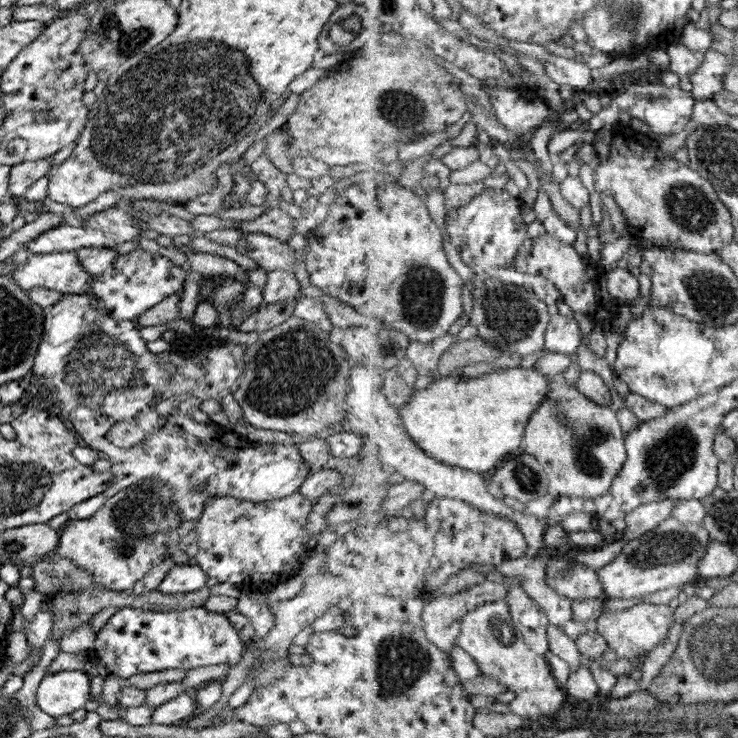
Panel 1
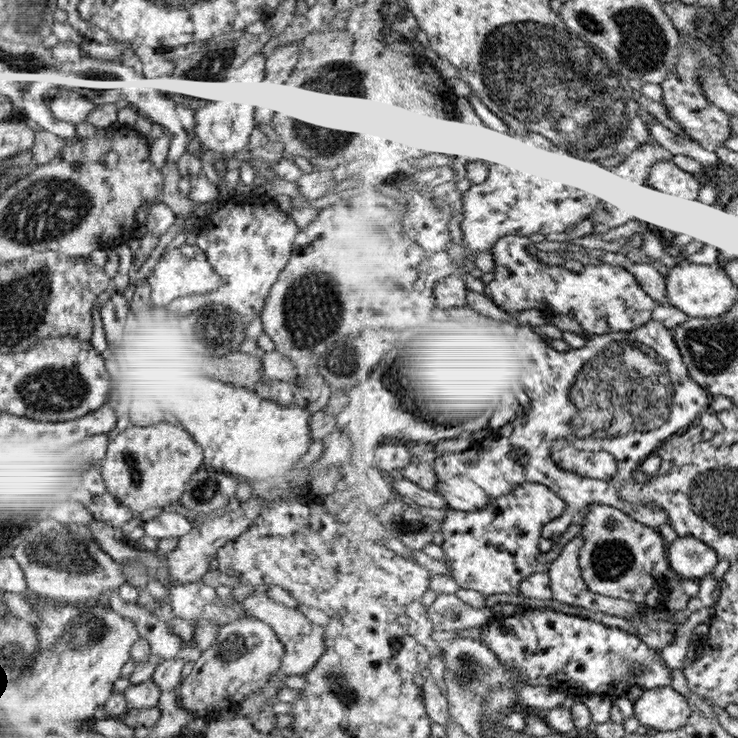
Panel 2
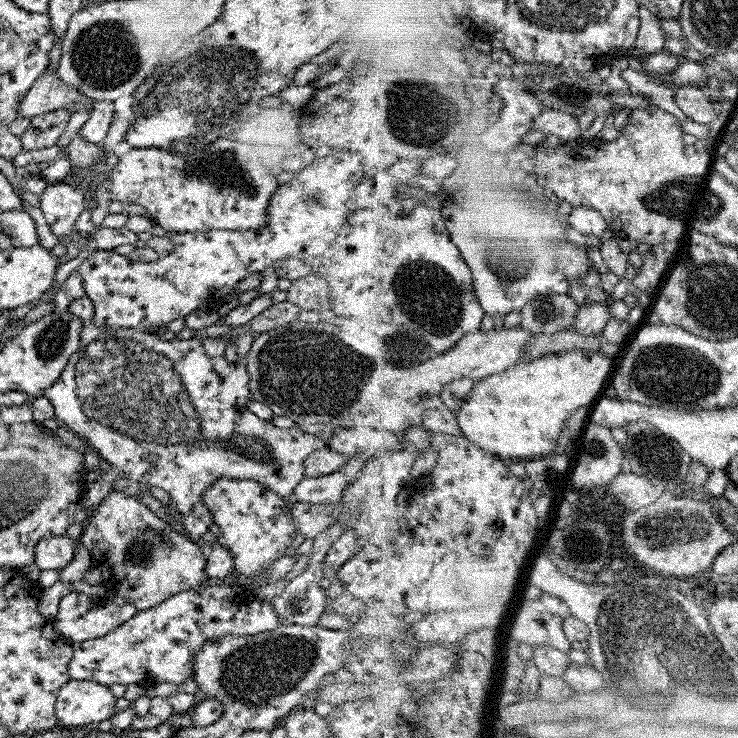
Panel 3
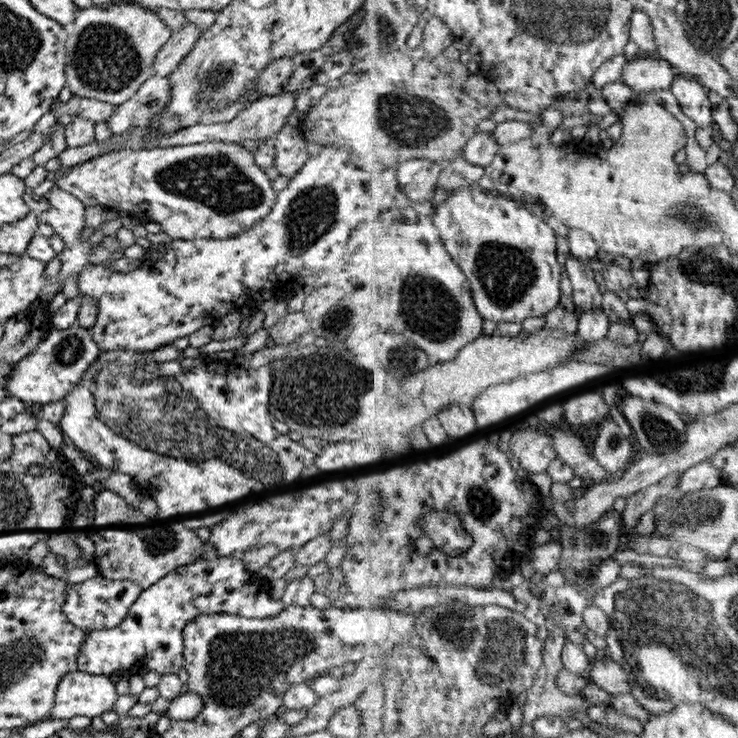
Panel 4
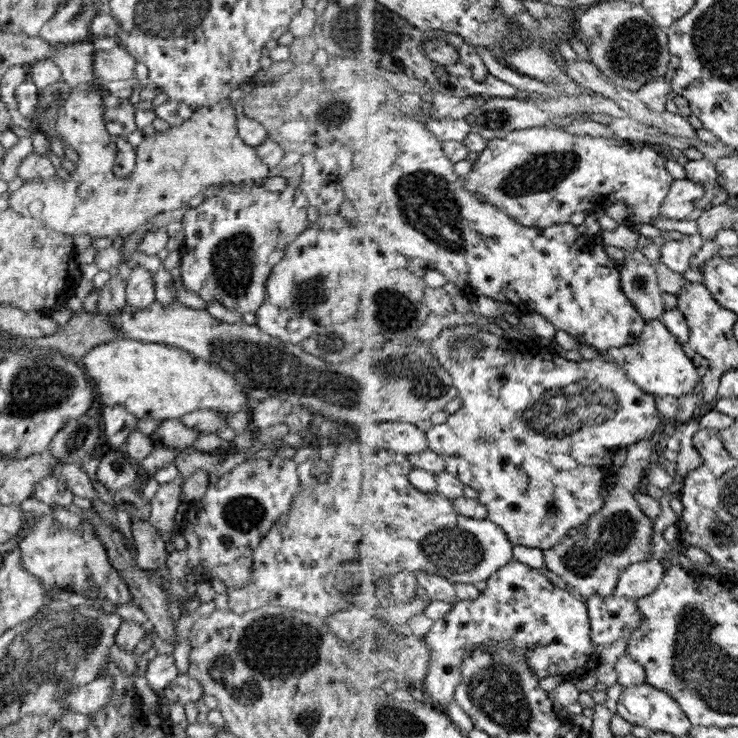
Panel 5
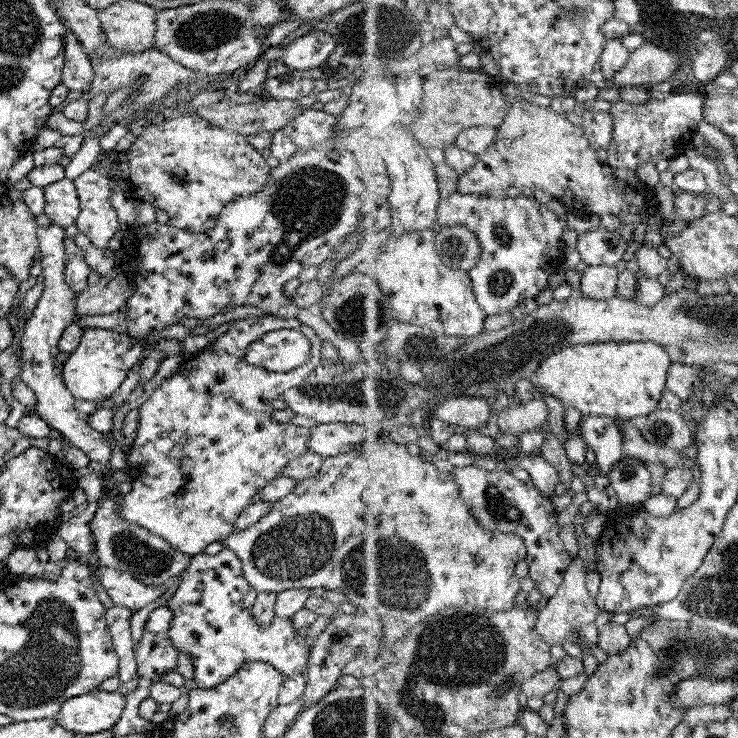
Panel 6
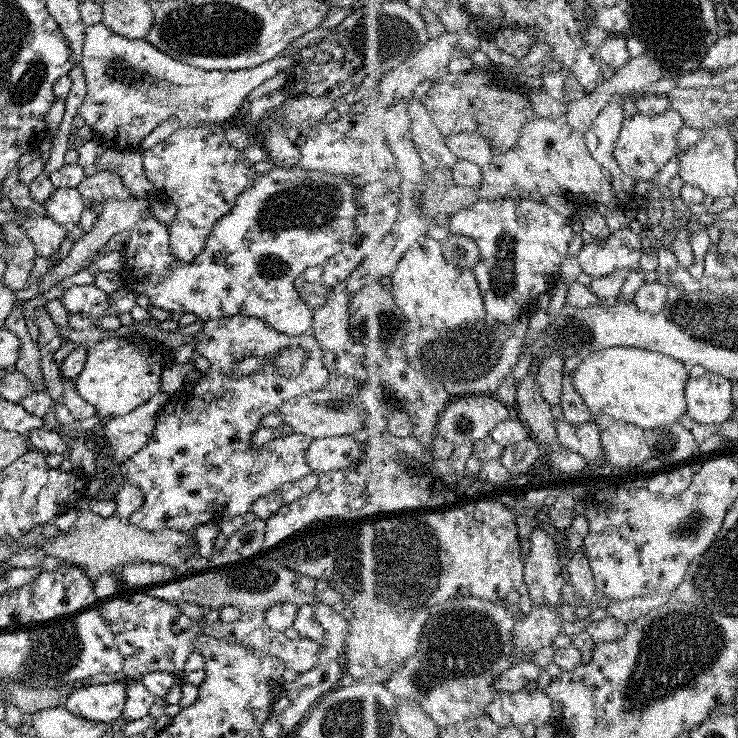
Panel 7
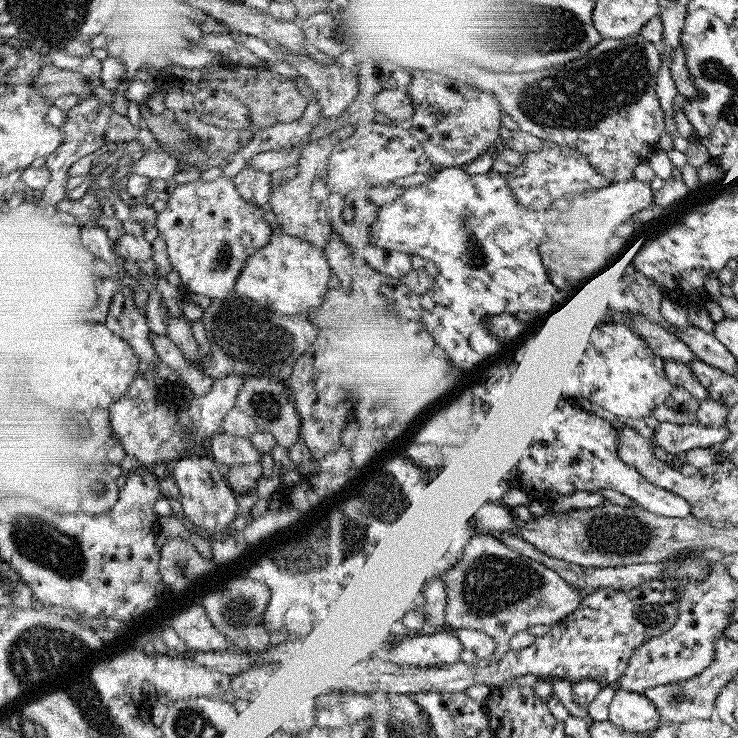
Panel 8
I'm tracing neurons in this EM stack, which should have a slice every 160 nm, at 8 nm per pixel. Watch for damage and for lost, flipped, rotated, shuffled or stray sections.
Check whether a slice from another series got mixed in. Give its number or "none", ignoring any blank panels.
none

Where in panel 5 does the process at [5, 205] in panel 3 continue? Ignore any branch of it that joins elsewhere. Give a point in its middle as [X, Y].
[715, 50]

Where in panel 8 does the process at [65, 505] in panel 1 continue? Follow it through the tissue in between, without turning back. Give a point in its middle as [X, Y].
[730, 496]

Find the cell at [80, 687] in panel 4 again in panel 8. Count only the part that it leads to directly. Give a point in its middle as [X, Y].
[634, 713]

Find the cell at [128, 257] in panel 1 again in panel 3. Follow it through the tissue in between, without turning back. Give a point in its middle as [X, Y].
[305, 216]

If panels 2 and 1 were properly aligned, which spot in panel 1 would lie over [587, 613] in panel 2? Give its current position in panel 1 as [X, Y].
[147, 600]

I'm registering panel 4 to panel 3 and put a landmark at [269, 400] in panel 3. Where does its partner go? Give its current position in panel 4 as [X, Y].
[266, 416]

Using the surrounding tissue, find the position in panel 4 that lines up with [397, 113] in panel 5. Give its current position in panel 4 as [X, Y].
[342, 120]

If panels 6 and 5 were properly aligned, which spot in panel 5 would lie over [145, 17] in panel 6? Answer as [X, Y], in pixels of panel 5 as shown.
[592, 17]

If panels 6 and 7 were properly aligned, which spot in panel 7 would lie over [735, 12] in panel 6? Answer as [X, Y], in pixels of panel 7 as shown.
[736, 18]

